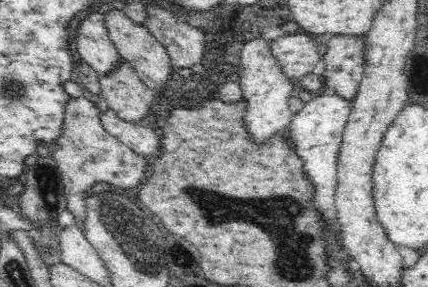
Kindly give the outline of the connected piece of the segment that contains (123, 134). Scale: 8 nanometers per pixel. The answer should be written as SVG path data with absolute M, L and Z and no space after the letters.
M111 108L100 114L103 129L113 137L131 148L139 156L148 160L155 158L161 151L160 137L148 126L139 123L128 123L121 120Z

